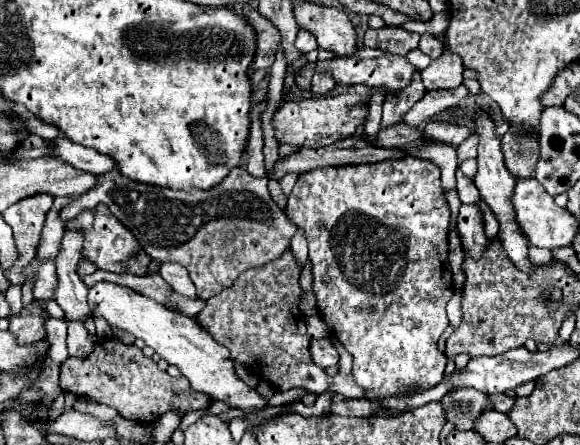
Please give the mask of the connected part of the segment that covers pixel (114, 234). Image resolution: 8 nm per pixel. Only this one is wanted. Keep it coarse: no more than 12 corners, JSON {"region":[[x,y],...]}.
{"region":[[76,216],[96,268],[148,276],[148,254],[116,218]]}

